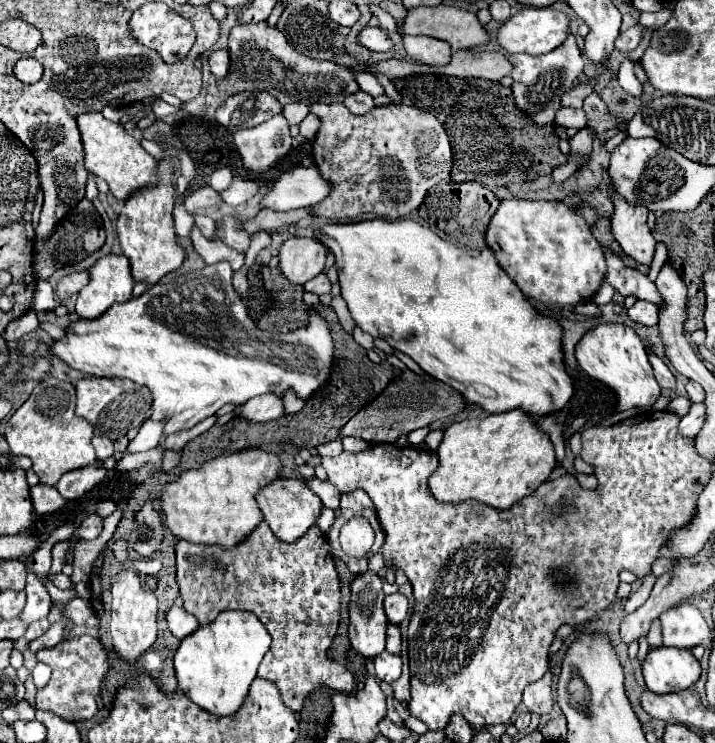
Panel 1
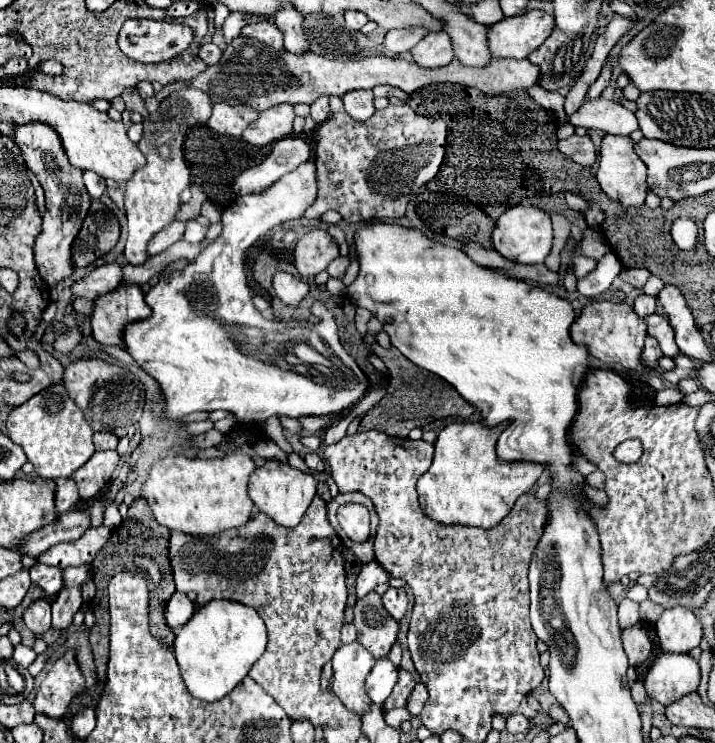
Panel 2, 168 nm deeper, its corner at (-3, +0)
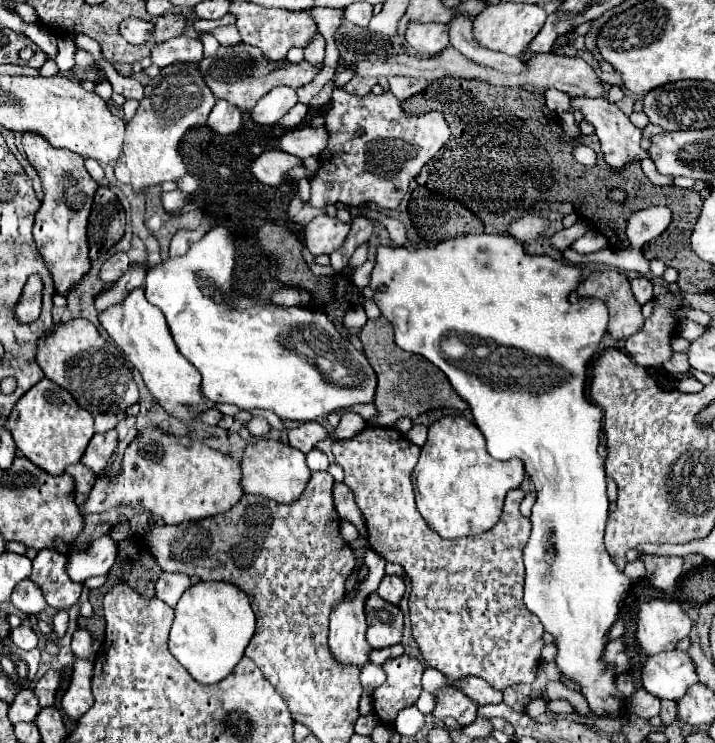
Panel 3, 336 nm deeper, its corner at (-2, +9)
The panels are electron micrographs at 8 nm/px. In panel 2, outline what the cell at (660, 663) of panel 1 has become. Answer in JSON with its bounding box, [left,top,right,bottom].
[643,651,699,705]

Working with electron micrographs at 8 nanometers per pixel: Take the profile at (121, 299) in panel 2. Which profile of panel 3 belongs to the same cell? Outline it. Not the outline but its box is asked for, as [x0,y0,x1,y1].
[100,288,208,422]

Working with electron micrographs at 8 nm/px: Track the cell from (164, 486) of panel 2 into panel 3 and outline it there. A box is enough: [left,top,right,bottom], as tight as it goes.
[82,424,242,525]

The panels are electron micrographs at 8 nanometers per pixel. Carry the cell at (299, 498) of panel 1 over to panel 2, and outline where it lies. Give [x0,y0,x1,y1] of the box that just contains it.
[249,461,317,529]

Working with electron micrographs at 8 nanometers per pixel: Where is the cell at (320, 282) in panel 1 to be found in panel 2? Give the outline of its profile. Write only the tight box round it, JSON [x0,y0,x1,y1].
[327,257,349,279]

